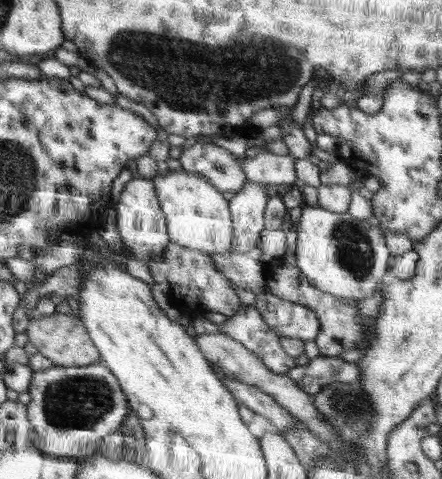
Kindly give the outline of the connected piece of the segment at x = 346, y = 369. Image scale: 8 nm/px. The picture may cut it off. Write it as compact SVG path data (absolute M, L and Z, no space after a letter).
M318 356L310 359L305 365L296 365L285 375L312 397L331 382L354 385L360 379L360 367L343 361L339 356Z

